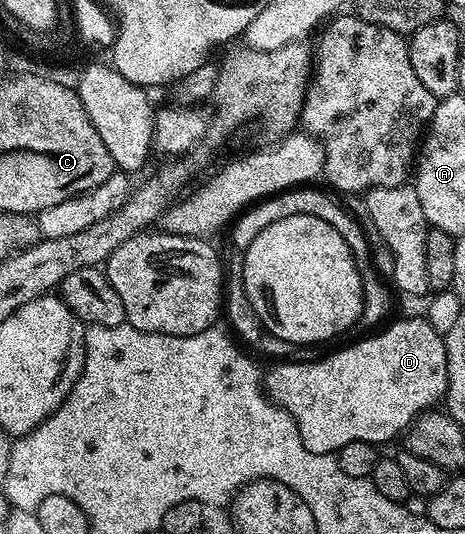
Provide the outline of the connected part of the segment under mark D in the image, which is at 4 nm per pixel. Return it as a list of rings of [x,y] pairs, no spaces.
[[[403,316],[397,320],[391,320],[381,331],[363,336],[358,339],[362,341],[347,349],[338,349],[335,353],[328,354],[323,361],[315,359],[278,363],[275,364],[278,365],[275,369],[265,370],[266,396],[298,424],[300,439],[308,451],[334,455],[340,447],[344,447],[344,443],[357,441],[382,447],[385,441],[390,441],[393,437],[402,437],[422,413],[433,410],[445,398],[448,367],[443,334],[436,332],[425,316]]]

